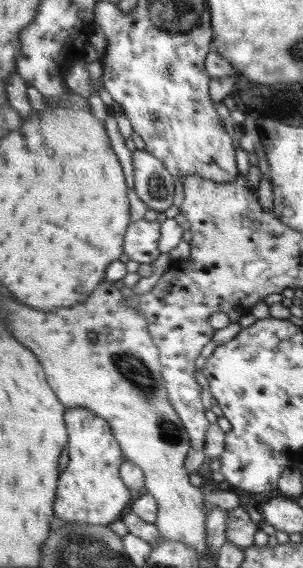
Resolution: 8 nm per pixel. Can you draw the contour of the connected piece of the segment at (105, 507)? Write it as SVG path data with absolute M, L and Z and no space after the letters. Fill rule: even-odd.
M70 407L64 412L64 423L67 426L68 465L59 474L54 514L66 522L88 523L91 525L106 525L121 519L125 510L130 509L131 492L122 483L119 476L120 466L125 459L118 442L114 439L111 426L104 418L97 416L88 407Z

